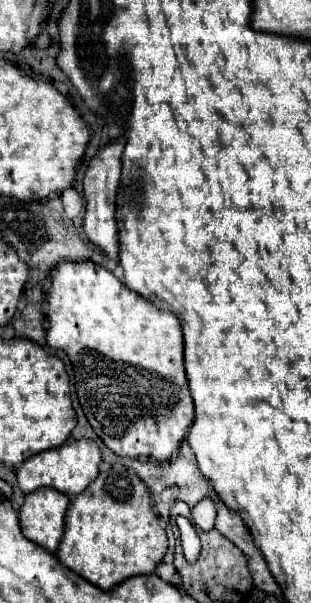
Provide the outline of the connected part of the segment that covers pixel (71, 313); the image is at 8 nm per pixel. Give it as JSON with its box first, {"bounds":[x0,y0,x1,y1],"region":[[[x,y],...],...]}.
{"bounds":[45,261,193,461],"region":[[[93,261],[59,263],[51,271],[47,303],[49,327],[45,341],[53,349],[63,349],[73,363],[77,399],[93,431],[121,457],[147,455],[157,461],[169,461],[193,421],[193,399],[185,379],[183,339],[177,317],[155,309],[149,301],[127,289],[109,269]]]}

